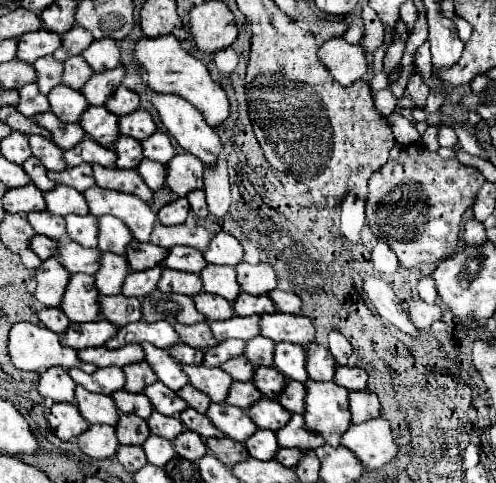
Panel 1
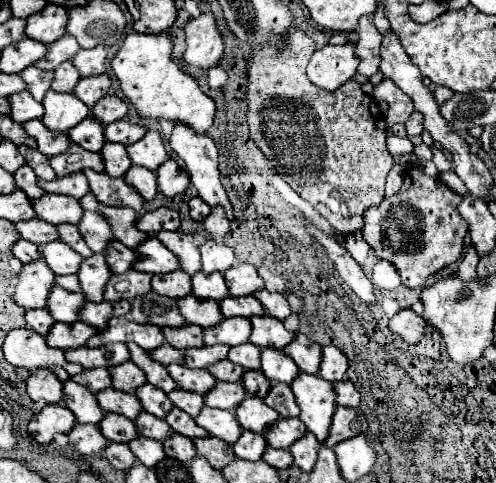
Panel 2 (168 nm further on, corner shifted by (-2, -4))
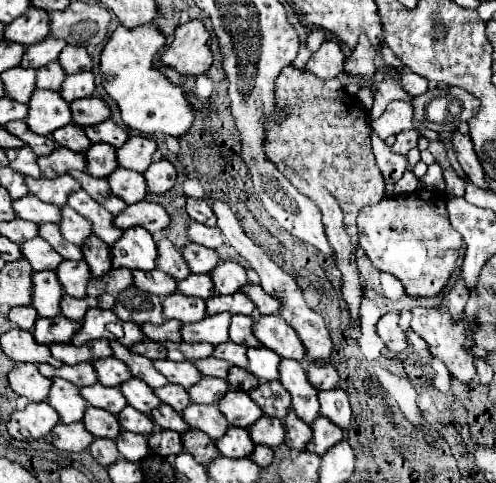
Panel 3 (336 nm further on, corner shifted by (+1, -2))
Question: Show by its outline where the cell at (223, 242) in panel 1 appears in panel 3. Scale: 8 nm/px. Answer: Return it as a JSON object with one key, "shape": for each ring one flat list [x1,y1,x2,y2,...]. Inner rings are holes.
{"shape":[[197,244,183,246,181,254,193,274,209,274,219,262,217,252,205,248,205,246,197,246]]}

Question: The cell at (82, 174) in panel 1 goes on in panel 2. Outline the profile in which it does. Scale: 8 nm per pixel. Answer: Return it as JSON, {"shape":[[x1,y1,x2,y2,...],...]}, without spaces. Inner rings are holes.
{"shape":[[72,172,64,178,56,178,52,182,46,180,38,180,40,188,44,188,46,192,54,192,54,194,66,194,72,198,82,198,90,188,88,188,88,178,84,176,84,172]]}

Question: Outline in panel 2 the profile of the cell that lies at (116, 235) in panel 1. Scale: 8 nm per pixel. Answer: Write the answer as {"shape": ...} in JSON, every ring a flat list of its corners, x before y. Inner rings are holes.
{"shape":[[84,212,82,220,78,222,78,228,80,228,80,234,84,236,86,244,92,248,92,252,104,254,108,244,112,244,112,240,114,240,108,220,104,220,104,216,100,216,96,212]]}

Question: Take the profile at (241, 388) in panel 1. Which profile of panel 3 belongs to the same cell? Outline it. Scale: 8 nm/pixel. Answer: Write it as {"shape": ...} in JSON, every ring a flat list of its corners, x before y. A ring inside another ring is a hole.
{"shape":[[203,376,187,392,189,392,191,402,195,402,195,404,217,404,227,390,229,390,229,384,225,380]]}

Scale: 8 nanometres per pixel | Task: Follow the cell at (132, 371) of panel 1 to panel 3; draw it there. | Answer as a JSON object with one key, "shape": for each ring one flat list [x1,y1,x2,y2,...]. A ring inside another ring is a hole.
{"shape":[[109,356,109,358,99,358,91,362,97,374,99,384,103,386,119,386,121,382,129,380,129,368,123,362,117,362,117,358]]}

